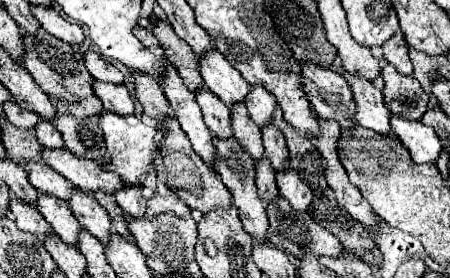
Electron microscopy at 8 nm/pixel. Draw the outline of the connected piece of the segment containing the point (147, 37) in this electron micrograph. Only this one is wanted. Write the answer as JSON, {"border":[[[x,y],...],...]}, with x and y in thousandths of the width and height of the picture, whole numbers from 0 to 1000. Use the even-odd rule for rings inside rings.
{"border":[[[324,94],[298,101],[298,129],[302,129],[316,158],[324,158],[324,165],[356,165],[356,158],[351,158],[351,137],[347,137]]]}

